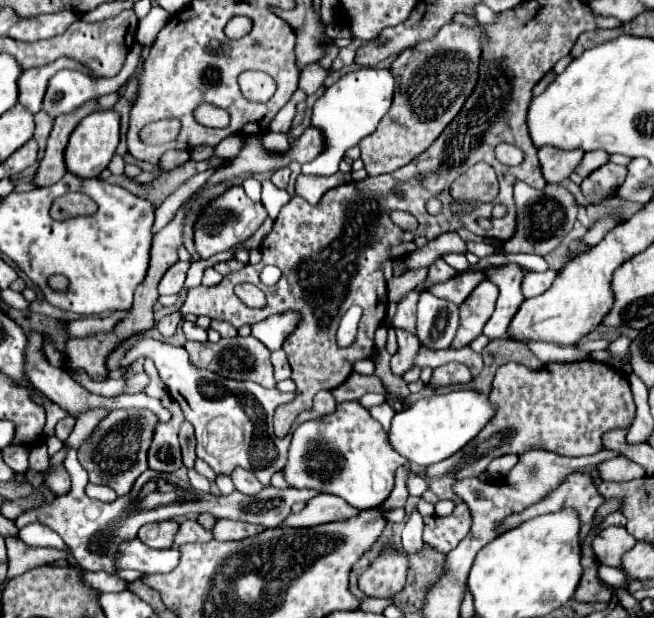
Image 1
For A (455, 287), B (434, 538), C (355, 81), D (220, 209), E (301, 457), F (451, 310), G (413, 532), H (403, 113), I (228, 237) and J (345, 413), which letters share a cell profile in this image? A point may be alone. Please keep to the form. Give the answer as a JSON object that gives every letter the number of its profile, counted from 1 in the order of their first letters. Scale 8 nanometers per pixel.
{"A":1,"B":2,"C":3,"D":4,"E":5,"F":6,"G":7,"H":8,"I":4,"J":5}

